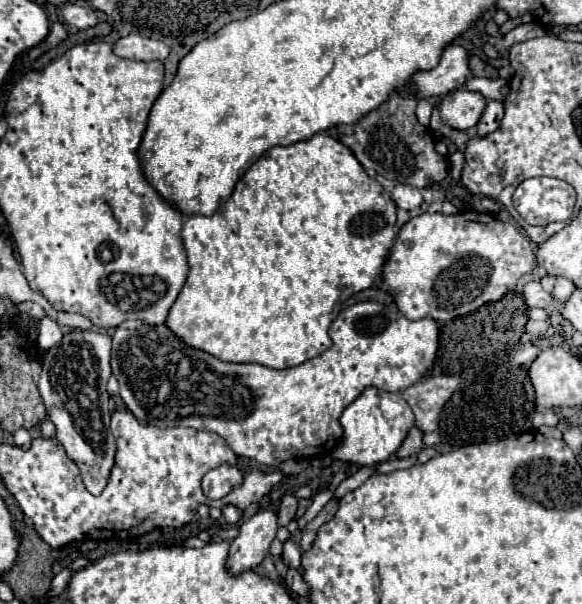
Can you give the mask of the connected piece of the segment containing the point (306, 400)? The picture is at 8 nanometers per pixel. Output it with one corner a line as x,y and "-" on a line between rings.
360,302
330,324
328,330
332,346
320,356
298,366
274,370
262,364
230,364
214,358
208,352
184,344
166,324
144,324
136,330
118,326
112,332
112,374
120,384
120,396
126,408
150,426
188,426
196,430
216,432
238,454
258,464
278,466
296,456
330,454
342,438
340,414
354,402
364,388
378,388
386,392
400,392
416,384
432,368
438,350
438,324
432,318
408,320
396,312
394,304

